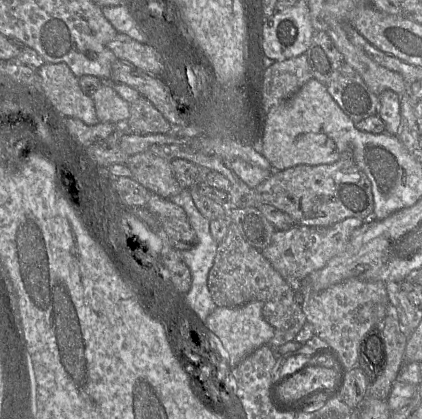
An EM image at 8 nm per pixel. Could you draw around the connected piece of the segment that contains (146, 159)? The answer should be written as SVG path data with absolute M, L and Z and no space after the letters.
M151 152L130 156L126 165L132 173L131 178L152 194L169 199L183 190L173 175L171 162Z

